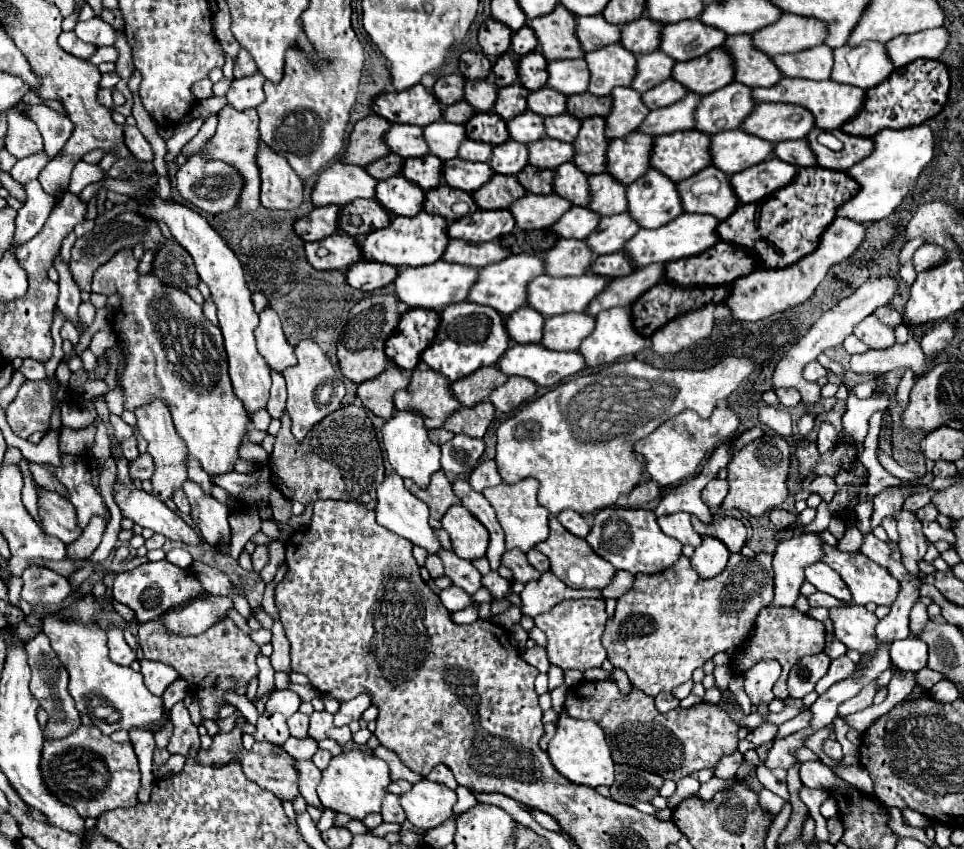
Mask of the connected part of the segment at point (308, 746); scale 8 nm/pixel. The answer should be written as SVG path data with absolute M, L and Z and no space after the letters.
M289 737L283 747L285 747L285 751L287 751L291 757L295 757L295 759L299 759L299 761L311 761L313 755L315 755L317 749L319 749L319 745L317 745L317 741L315 741L313 737L305 737L305 739Z

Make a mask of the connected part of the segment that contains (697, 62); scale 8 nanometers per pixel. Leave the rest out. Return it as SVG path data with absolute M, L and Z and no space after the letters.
M717 47L691 61L673 67L673 79L681 81L689 91L709 95L735 79L735 61L725 47Z

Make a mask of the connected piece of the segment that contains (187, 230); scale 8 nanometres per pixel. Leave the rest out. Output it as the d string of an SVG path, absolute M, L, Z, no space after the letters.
M157 189L149 191L147 201L149 203L135 197L135 203L139 205L139 213L145 213L147 217L153 217L155 221L163 221L169 227L175 241L181 243L191 253L201 281L207 283L211 289L213 303L217 305L219 329L225 337L225 351L227 351L227 359L229 359L231 383L233 383L235 395L243 401L247 413L253 415L257 409L267 405L269 387L271 387L271 375L269 375L271 369L269 369L267 361L261 357L255 335L253 335L259 315L255 313L255 307L251 301L251 291L245 281L243 265L241 265L239 257L229 249L229 245L219 237L219 233L207 223L207 219L201 213L197 213L173 199L167 199L167 201L161 199Z

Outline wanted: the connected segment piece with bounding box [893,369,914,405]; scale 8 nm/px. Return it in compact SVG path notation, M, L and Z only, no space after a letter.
M907 369L898 385L896 395L893 397L898 405L906 405L909 401L910 391L914 385L914 374L910 369Z

